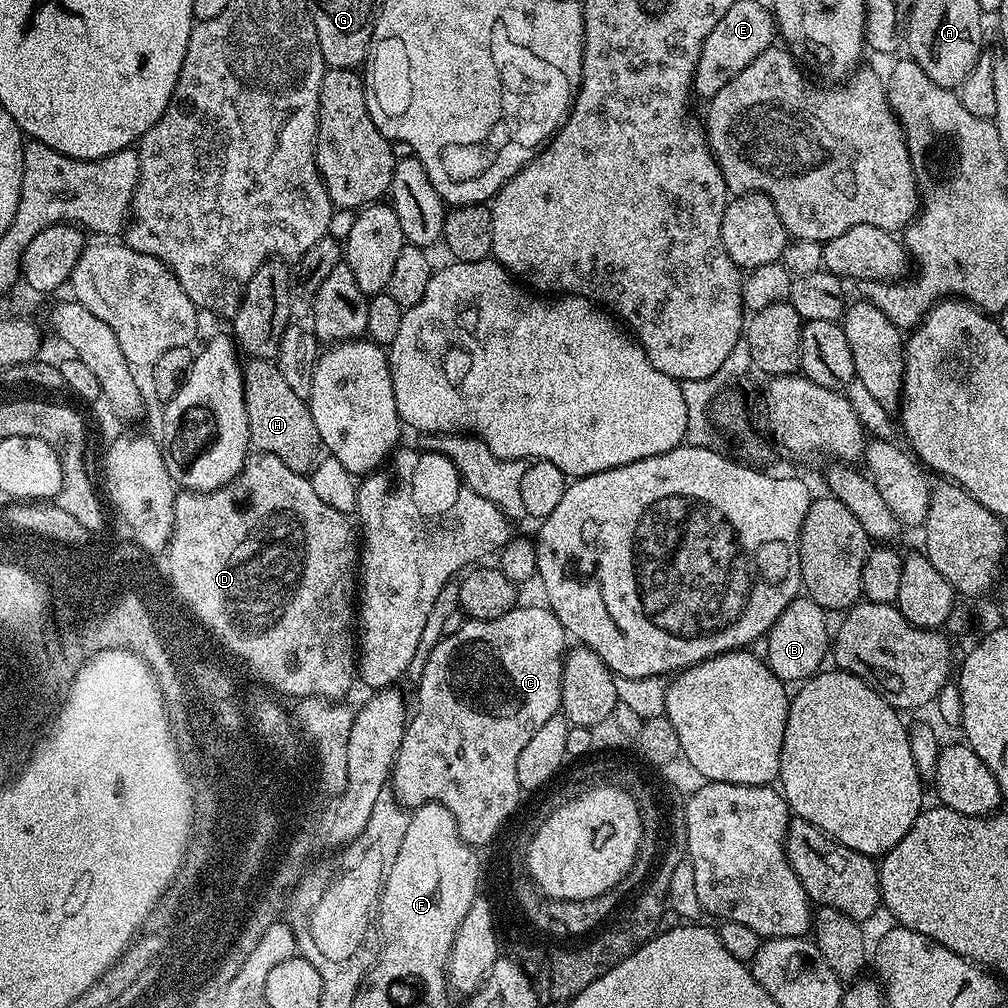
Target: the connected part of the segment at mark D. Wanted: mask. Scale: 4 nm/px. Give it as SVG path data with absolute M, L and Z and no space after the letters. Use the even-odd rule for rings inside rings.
M253 451L244 461L244 468L228 484L224 484L213 492L181 491L174 502L174 526L176 539L172 546L172 576L179 590L187 597L192 608L200 613L205 624L213 627L213 631L224 640L228 647L248 660L248 664L256 669L264 679L270 680L271 691L281 692L289 698L317 696L320 700L340 702L352 688L352 680L358 676L358 652L354 647L354 601L358 596L358 536L345 513L334 510L334 506L326 506L322 498L318 498L311 479L303 472L290 470L282 458L274 454Z

